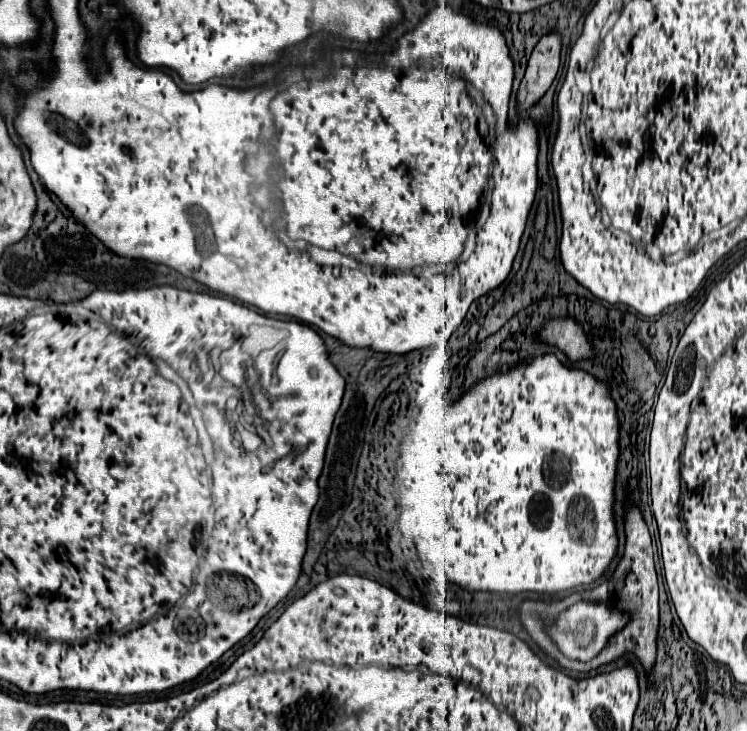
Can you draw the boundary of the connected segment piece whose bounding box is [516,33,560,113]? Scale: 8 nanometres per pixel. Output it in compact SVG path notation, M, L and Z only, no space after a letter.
M556 33L546 35L534 47L524 79L520 81L516 103L518 113L526 113L538 103L538 99L548 91L560 67L560 37Z

